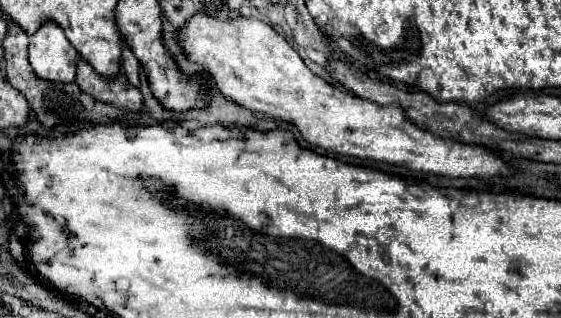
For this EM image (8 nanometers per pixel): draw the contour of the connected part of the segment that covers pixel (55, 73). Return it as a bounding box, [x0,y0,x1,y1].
[30,23,78,83]

